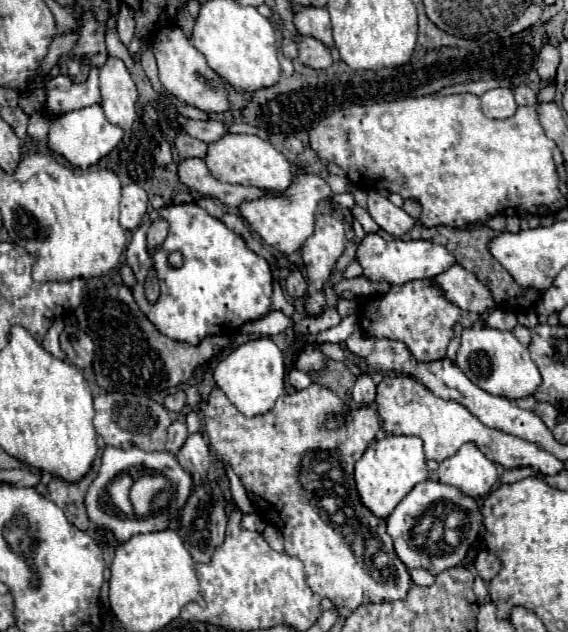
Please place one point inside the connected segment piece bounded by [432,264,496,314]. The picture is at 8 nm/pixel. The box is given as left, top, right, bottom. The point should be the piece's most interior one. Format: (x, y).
(460, 288)

